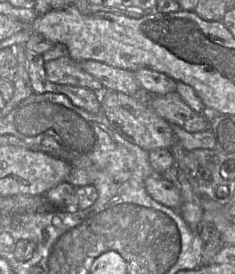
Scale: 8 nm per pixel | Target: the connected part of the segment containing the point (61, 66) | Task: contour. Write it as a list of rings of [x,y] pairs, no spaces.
[[[69,56],[45,62],[45,70],[47,78],[53,83],[84,87],[97,93],[104,90],[100,81],[84,71],[79,62]]]

